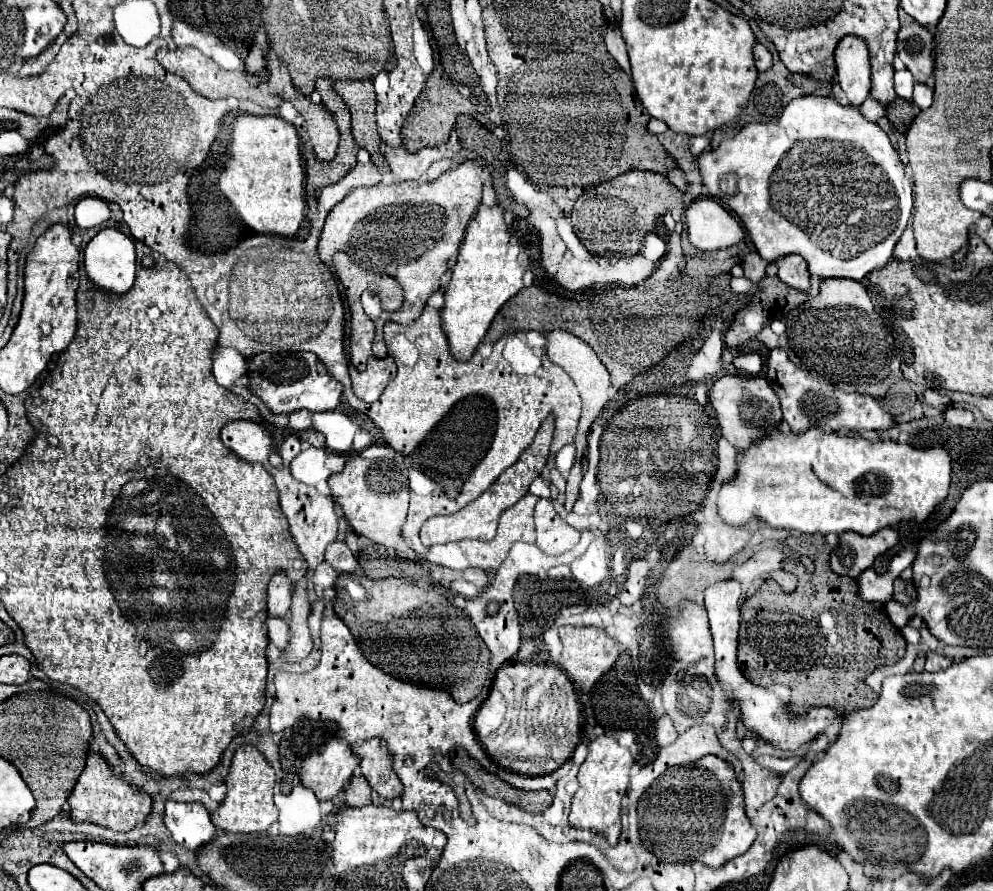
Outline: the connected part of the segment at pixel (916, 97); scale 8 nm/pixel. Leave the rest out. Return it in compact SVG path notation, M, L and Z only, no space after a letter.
M915 84L915 90L913 90L913 102L925 110L931 106L931 98L933 98L933 88L925 86L925 84Z

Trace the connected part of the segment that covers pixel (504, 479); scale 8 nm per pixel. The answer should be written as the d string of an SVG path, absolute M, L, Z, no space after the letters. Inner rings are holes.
M547 416L545 422L541 424L541 428L535 434L535 440L525 448L525 452L521 454L521 458L507 468L493 484L489 490L485 490L477 500L469 502L465 508L461 508L455 514L449 516L433 516L429 518L423 528L421 528L421 542L429 548L433 544L447 544L453 540L463 540L463 538L477 538L477 540L491 540L495 536L497 530L497 522L499 516L511 508L513 504L517 504L527 492L529 492L529 484L533 482L533 478L537 478L549 458L549 446L551 446L551 438L553 438L553 430L555 430L555 416Z

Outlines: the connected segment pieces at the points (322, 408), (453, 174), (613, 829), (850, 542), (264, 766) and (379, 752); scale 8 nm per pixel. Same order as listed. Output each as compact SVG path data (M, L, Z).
M297 352L287 356L271 356L271 354L257 354L249 360L249 390L263 398L263 402L277 414L291 414L295 410L311 410L311 412L327 412L335 410L341 402L343 386L327 372L321 360L311 352Z
M467 160L429 184L401 182L401 184L377 184L377 186L355 188L347 194L343 202L339 202L329 212L325 220L325 228L319 238L319 256L327 266L333 266L331 262L333 254L337 250L345 250L357 264L397 278L397 282L405 292L405 302L401 310L391 312L391 316L383 314L381 320L409 324L421 316L427 300L441 288L441 276L451 268L459 252L459 244L463 242L467 222L481 202L481 186L483 186L481 166L475 160Z
M597 736L589 744L589 754L579 768L579 790L573 796L569 824L573 828L589 828L603 832L611 844L617 844L621 834L621 798L629 786L629 770L635 758L613 736Z
M881 530L881 534L873 534L873 538L843 532L839 536L839 544L831 552L831 568L839 576L857 578L857 574L875 562L875 556L883 556L887 550L891 550L891 546L897 544L897 530Z
M243 744L237 748L233 762L229 766L229 774L225 778L227 794L219 808L213 812L211 820L219 830L229 832L263 832L277 820L277 808L273 802L273 784L275 772L267 762L263 752L253 744Z
M373 738L359 746L353 746L353 752L361 758L361 772L371 784L373 790L379 792L381 798L393 800L401 796L403 784L393 770L393 756L385 746L385 740Z

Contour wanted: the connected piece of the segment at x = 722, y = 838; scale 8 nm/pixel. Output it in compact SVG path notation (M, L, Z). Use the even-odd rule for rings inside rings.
M713 754L685 766L673 766L639 800L639 822L663 822L663 838L677 838L663 846L665 862L701 862L721 866L741 856L757 838L757 830L745 816L743 790L735 778L733 766Z

